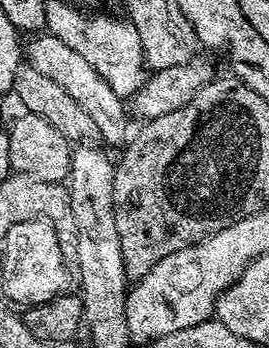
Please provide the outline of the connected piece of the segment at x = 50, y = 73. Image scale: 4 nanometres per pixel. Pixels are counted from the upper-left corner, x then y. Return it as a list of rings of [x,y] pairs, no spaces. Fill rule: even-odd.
[[[43,30],[32,35],[28,40],[31,41],[28,43],[26,41],[25,44],[26,63],[31,64],[33,70],[38,70],[39,73],[48,76],[51,81],[57,82],[57,86],[63,87],[69,94],[69,98],[73,98],[73,102],[77,102],[77,106],[81,106],[81,110],[85,110],[85,114],[93,118],[93,126],[97,126],[99,131],[98,139],[104,140],[102,141],[104,145],[126,145],[129,140],[129,131],[127,132],[129,108],[124,97],[113,94],[113,88],[109,86],[109,82],[105,82],[105,78],[101,78],[101,74],[97,74],[97,70],[93,70],[93,66],[89,66],[89,62],[81,58],[81,54],[77,54],[77,50],[65,46],[61,38]]]

